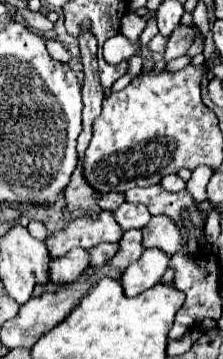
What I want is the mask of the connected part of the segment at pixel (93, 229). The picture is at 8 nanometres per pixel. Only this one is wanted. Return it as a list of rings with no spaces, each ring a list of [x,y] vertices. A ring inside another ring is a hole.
[[[101,211],[97,219],[91,219],[91,217],[73,219],[63,231],[55,233],[45,243],[51,257],[61,257],[69,253],[69,249],[73,247],[91,249],[103,241],[119,243],[121,237],[123,237],[123,229],[121,225],[117,225],[113,213]]]

